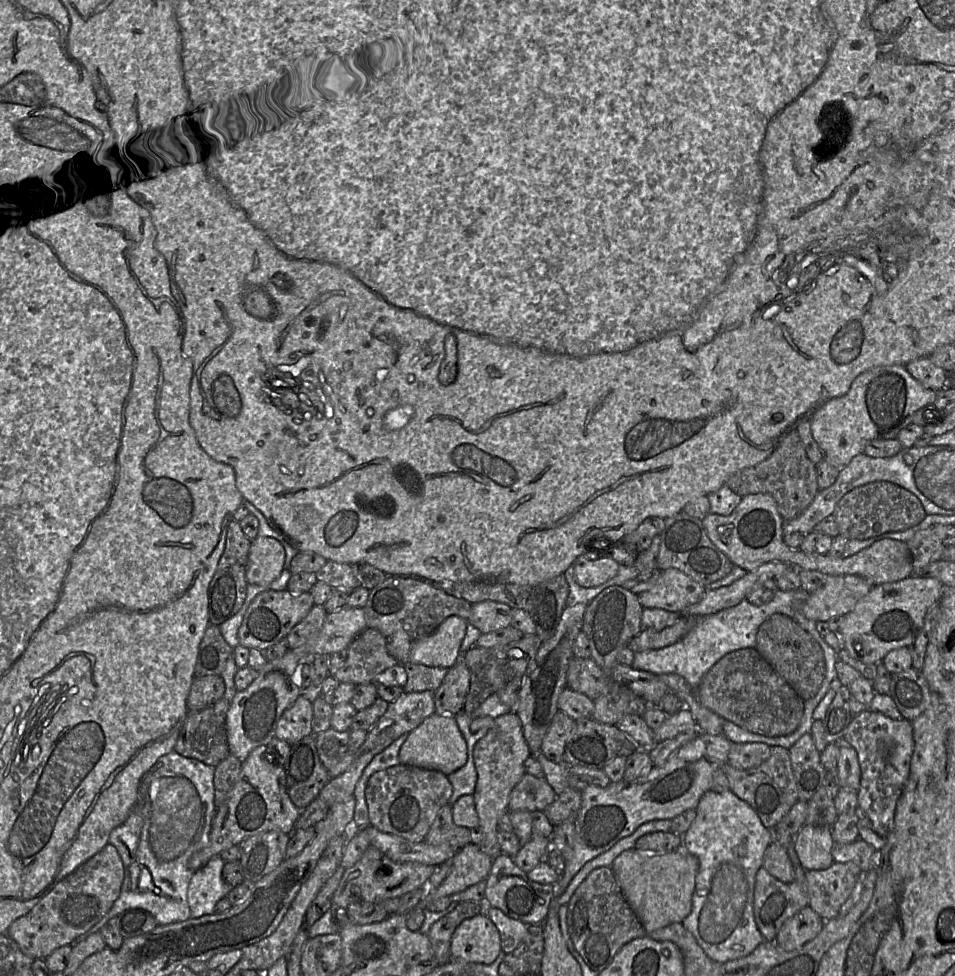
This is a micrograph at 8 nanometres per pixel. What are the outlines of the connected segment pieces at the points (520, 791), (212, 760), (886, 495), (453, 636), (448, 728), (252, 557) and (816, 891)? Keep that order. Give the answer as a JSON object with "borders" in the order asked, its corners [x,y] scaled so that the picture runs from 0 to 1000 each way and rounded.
{"borders":[[[[550,792],[534,813],[532,832],[569,831],[581,820],[582,816],[570,796],[563,797]]],[[[232,715],[206,730],[197,730],[182,769],[226,786],[240,773],[237,733],[241,719]]],[[[915,493],[887,504],[875,516],[874,529],[879,547],[888,552],[908,552],[928,545],[949,543],[962,537],[971,528],[962,510],[952,502],[931,493]]],[[[479,630],[468,632],[450,651],[431,659],[429,679],[472,684],[480,678],[490,636]]],[[[453,732],[427,752],[418,769],[419,783],[473,793],[489,781],[489,761],[474,733]]],[[[269,549],[263,553],[258,594],[262,598],[282,599],[289,594],[298,576],[298,564],[286,550]]],[[[873,883],[864,891],[843,892],[847,929],[863,944],[877,940],[901,892],[894,883]]]]}

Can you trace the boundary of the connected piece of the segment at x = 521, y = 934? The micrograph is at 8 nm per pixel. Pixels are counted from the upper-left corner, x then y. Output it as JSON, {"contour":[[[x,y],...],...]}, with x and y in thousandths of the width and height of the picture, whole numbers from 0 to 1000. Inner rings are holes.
{"contour":[[[516,928],[510,929],[510,938],[523,954],[526,974],[530,977],[538,974],[550,961],[554,948]]]}

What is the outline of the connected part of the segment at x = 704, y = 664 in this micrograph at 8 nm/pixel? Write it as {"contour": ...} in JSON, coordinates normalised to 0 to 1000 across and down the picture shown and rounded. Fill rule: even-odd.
{"contour":[[[838,602],[829,606],[815,603],[806,617],[796,621],[791,621],[779,614],[769,622],[733,632],[729,640],[704,661],[665,668],[661,683],[685,692],[709,691],[728,707],[736,693],[760,670],[778,664],[791,664],[843,717],[841,735],[830,751],[813,755],[784,750],[757,737],[757,753],[765,761],[795,760],[806,765],[819,764],[826,767],[839,754],[849,751],[851,730],[865,712],[870,700],[876,695],[874,684],[877,676],[876,666],[863,657],[855,647],[854,637],[843,633],[837,626],[836,620],[846,612],[847,608]]]}

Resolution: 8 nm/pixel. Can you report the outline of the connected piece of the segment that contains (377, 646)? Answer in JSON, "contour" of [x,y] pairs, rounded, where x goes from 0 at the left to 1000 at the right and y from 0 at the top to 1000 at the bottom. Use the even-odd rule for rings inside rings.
{"contour":[[[383,642],[363,663],[363,675],[350,691],[356,700],[378,702],[392,699],[404,685],[418,680],[406,668],[404,654],[393,643]]]}

